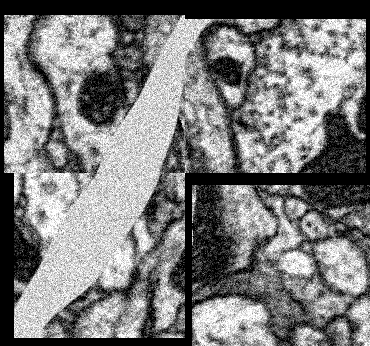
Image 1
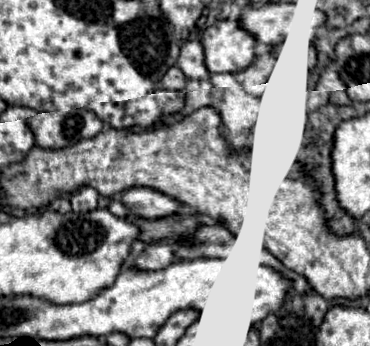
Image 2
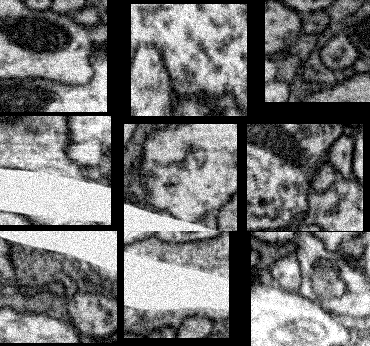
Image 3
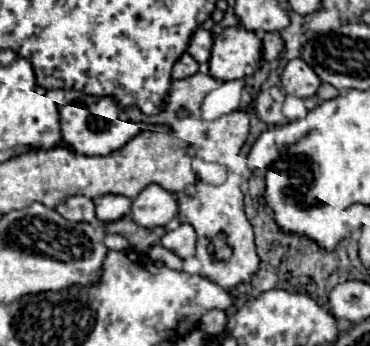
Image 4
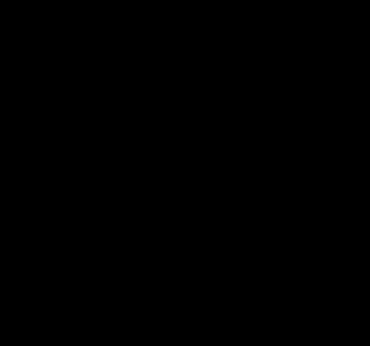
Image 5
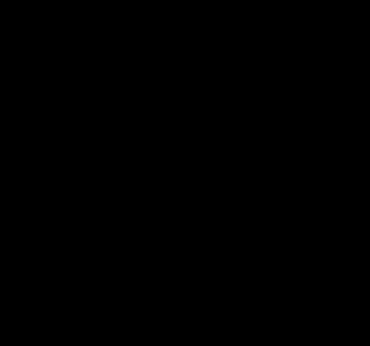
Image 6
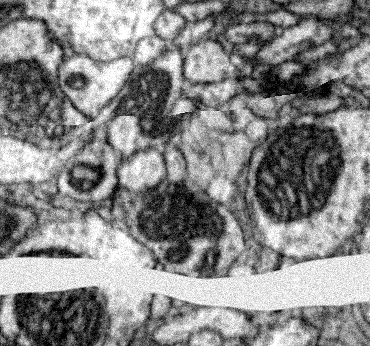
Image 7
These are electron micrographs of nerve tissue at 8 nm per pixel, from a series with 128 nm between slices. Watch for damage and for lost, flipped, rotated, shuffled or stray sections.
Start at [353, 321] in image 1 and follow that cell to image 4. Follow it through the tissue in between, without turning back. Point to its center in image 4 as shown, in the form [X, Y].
[259, 12]

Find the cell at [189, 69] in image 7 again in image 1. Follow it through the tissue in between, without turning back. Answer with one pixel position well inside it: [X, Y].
[342, 264]

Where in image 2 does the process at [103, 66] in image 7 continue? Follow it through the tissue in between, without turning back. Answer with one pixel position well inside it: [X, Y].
[54, 125]

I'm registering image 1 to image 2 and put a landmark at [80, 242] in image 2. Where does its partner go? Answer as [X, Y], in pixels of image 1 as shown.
[96, 88]

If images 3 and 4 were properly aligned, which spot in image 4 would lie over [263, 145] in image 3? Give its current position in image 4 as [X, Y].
[134, 28]

